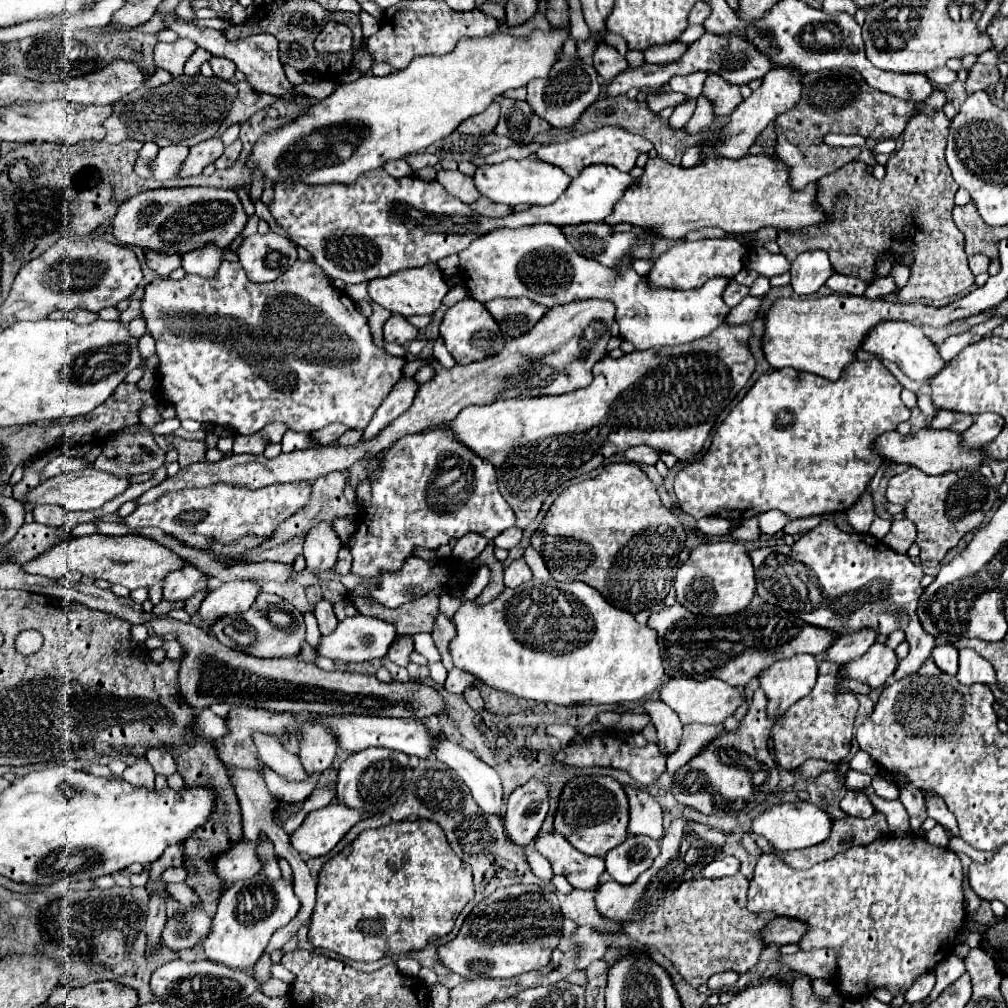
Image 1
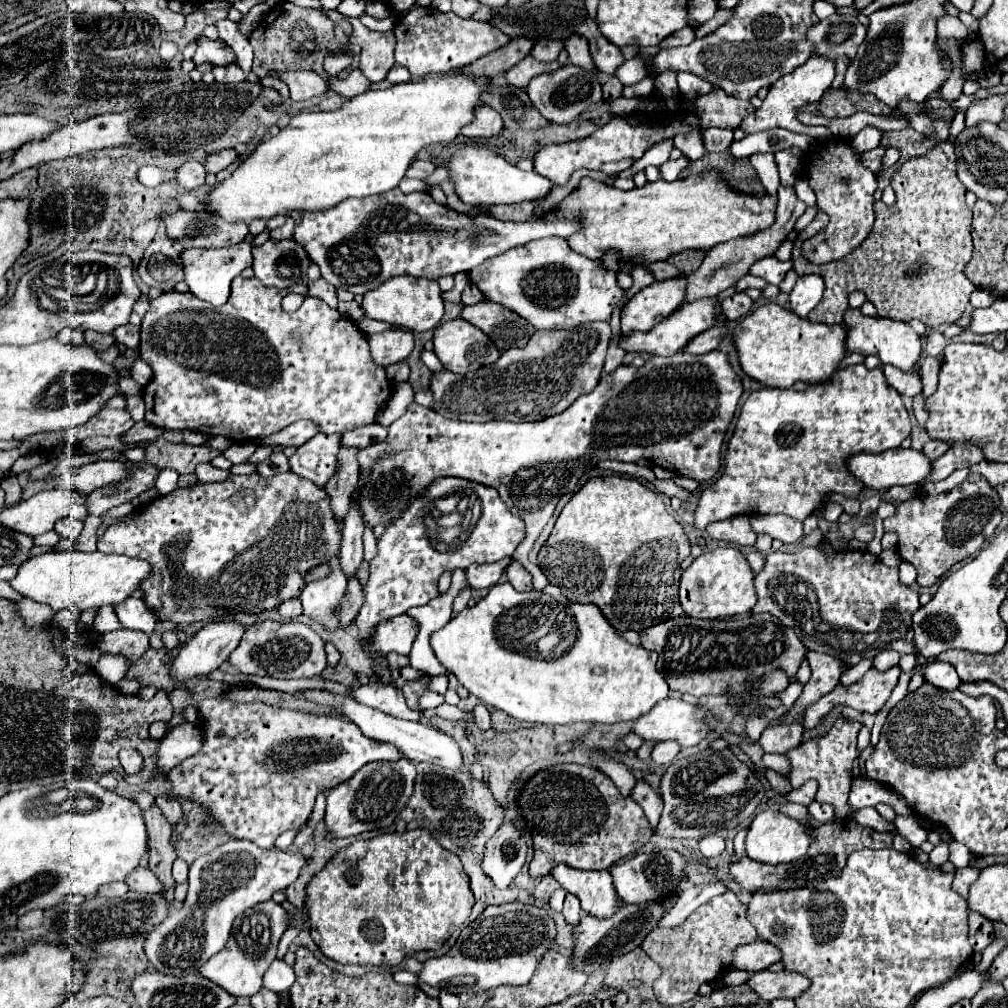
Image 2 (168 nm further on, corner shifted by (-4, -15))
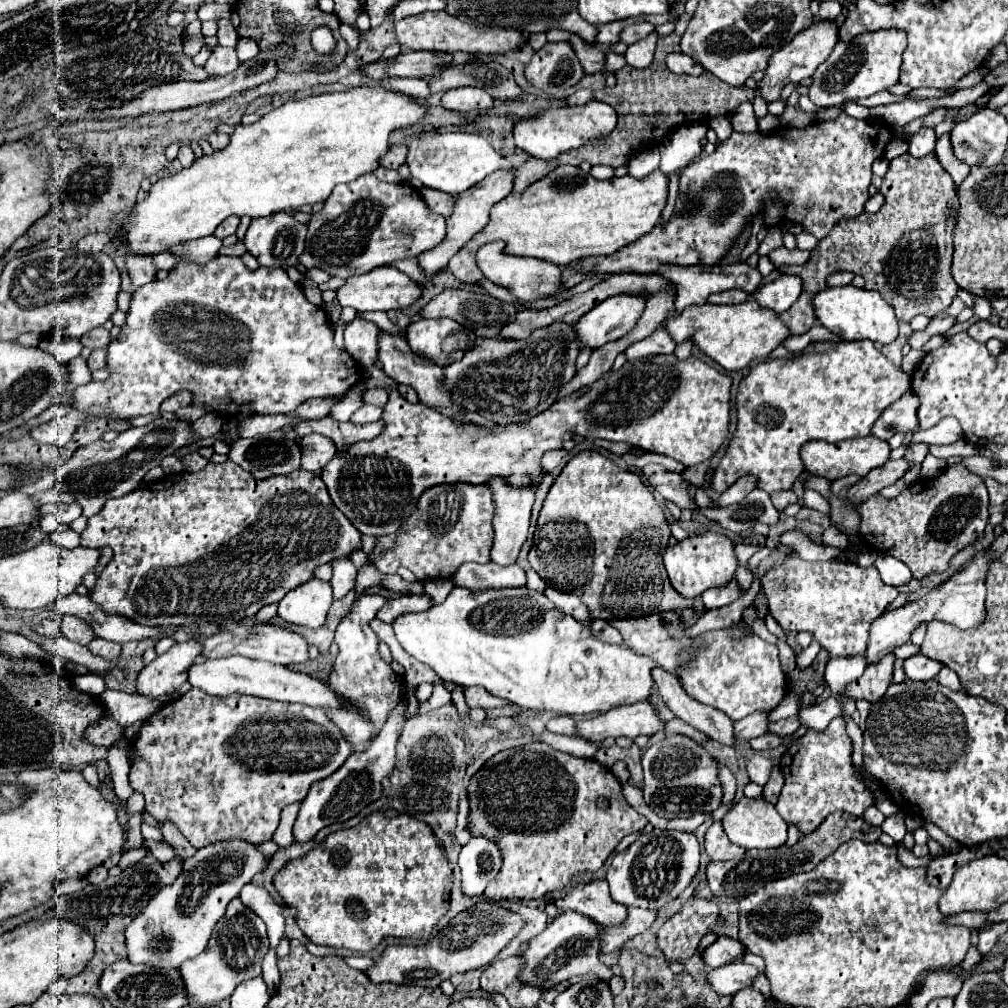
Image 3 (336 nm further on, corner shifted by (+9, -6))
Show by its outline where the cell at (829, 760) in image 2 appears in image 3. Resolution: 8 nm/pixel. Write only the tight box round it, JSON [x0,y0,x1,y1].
[776,718,874,836]

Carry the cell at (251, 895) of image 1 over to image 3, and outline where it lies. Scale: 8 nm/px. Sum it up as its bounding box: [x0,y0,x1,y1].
[180,898,268,1004]

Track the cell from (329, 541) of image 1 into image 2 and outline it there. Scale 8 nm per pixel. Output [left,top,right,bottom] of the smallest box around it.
[301,557,347,631]

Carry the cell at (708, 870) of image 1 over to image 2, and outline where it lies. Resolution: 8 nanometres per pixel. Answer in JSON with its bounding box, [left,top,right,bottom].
[659,881,727,927]

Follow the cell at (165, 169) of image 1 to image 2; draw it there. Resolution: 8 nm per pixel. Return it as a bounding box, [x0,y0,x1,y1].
[175,161,205,191]

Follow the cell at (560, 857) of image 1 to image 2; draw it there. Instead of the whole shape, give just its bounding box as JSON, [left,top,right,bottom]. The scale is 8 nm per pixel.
[551,863,621,917]

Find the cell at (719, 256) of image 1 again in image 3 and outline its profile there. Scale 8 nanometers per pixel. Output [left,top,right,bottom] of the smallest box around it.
[574,294,644,350]

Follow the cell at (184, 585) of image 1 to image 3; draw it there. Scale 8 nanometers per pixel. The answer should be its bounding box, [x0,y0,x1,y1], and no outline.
[80,460,362,626]

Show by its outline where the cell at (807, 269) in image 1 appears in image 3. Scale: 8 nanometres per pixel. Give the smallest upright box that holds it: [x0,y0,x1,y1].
[752,274,802,314]

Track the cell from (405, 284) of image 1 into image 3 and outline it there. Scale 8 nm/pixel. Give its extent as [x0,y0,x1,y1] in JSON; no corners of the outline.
[336,266,420,312]

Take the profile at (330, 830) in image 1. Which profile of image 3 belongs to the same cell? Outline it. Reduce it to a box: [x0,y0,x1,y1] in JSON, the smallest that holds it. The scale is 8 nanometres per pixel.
[126,840,268,968]

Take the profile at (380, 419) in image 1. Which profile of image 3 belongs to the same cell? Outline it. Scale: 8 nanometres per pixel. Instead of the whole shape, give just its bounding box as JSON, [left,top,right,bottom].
[330,558,356,600]

